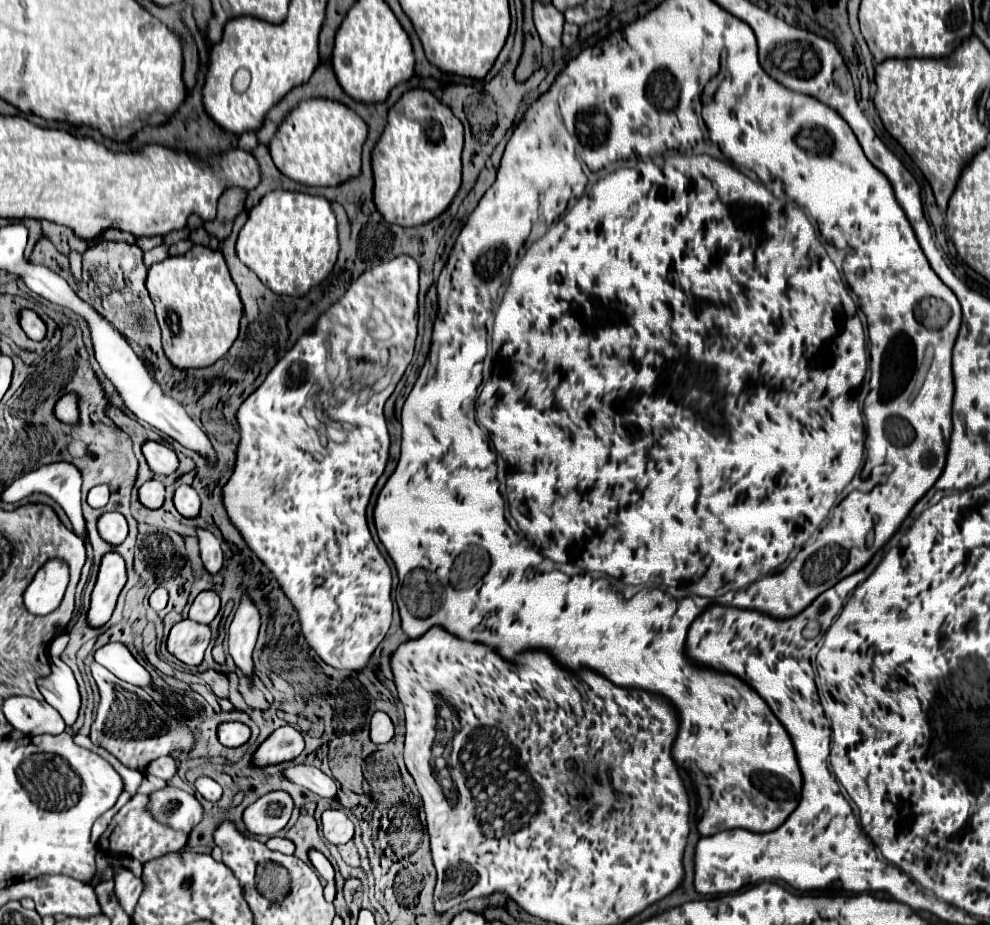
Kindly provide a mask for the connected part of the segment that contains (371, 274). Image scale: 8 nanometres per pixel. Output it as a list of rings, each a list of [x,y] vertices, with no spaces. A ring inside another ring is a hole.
[[[401,255],[365,271],[365,275],[353,281],[347,293],[321,315],[313,333],[305,333],[297,347],[273,367],[265,383],[237,413],[241,441],[237,447],[235,471],[223,487],[223,507],[247,545],[271,569],[285,595],[297,607],[307,643],[335,669],[357,671],[365,667],[391,625],[391,569],[373,543],[365,509],[389,459],[390,437],[383,405],[413,357],[417,337],[417,293],[419,265],[411,257]],[[309,397],[319,399],[323,413],[327,413],[331,421],[341,423],[347,437],[359,439],[351,439],[351,443],[345,439],[345,443],[329,441],[321,445],[319,435],[311,431],[301,417],[301,409]]]

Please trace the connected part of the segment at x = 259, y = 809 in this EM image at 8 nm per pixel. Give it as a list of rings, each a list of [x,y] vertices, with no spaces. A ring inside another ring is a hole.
[[[271,791],[243,811],[245,829],[253,835],[273,837],[277,831],[281,831],[287,825],[291,817],[291,809],[293,809],[293,801],[287,793]]]

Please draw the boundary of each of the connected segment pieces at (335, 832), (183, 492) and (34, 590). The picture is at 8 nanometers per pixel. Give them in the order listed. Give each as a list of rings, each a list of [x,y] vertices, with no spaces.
[[[327,809],[321,817],[321,823],[323,823],[323,835],[329,843],[341,845],[353,839],[355,825],[341,809]]]
[[[181,485],[177,491],[175,491],[175,507],[177,511],[183,515],[183,517],[197,517],[199,515],[199,509],[201,509],[201,499],[197,495],[195,489],[191,489],[189,485]]]
[[[59,557],[47,559],[23,593],[27,611],[35,615],[47,615],[53,609],[57,609],[63,599],[67,583],[69,583],[67,561]]]

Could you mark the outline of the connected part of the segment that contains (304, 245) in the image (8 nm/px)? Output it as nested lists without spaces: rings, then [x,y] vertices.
[[[271,191],[251,211],[237,239],[237,257],[277,295],[305,295],[311,287],[319,285],[337,261],[337,221],[331,203],[325,197],[311,197],[305,193]]]

